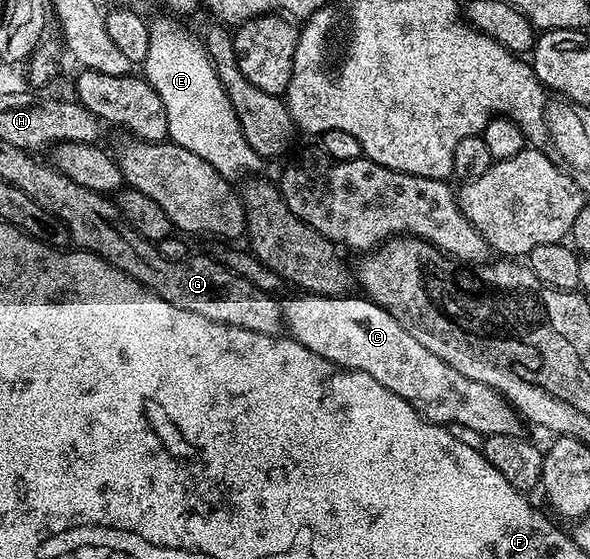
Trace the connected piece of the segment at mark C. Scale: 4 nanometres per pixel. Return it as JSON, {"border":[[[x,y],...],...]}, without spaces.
{"border":[[[293,293],[293,298],[283,299],[282,322],[287,333],[302,343],[310,352],[330,360],[342,370],[366,372],[366,376],[374,376],[382,388],[390,388],[406,404],[410,404],[429,422],[438,422],[441,426],[451,428],[454,424],[462,424],[462,428],[471,428],[485,436],[490,434],[520,434],[522,419],[516,409],[510,405],[497,390],[490,389],[486,384],[478,384],[478,380],[470,380],[470,376],[462,376],[462,372],[450,368],[446,360],[438,360],[430,348],[422,348],[390,312],[386,312],[366,296],[326,296],[325,294]]]}

